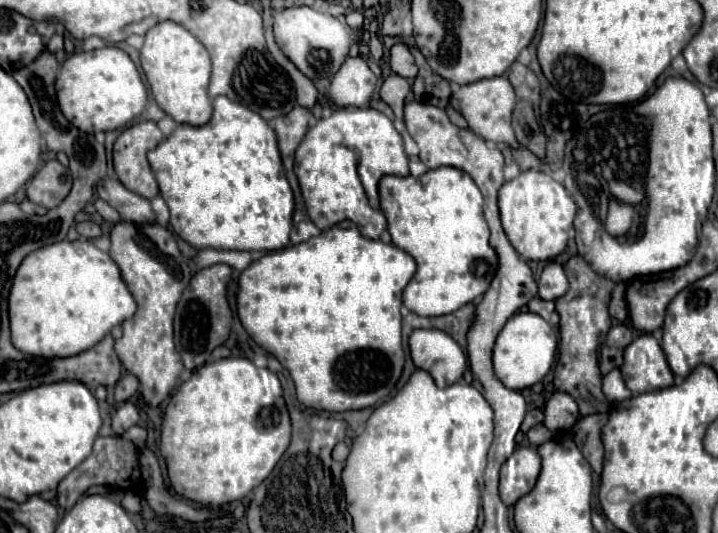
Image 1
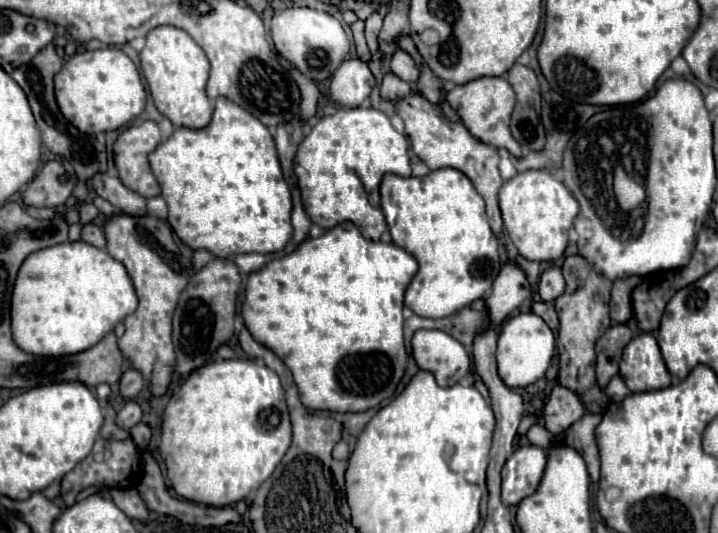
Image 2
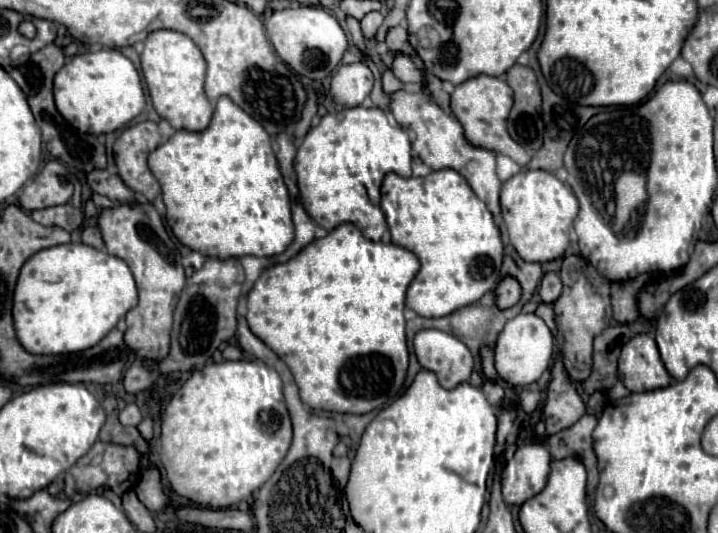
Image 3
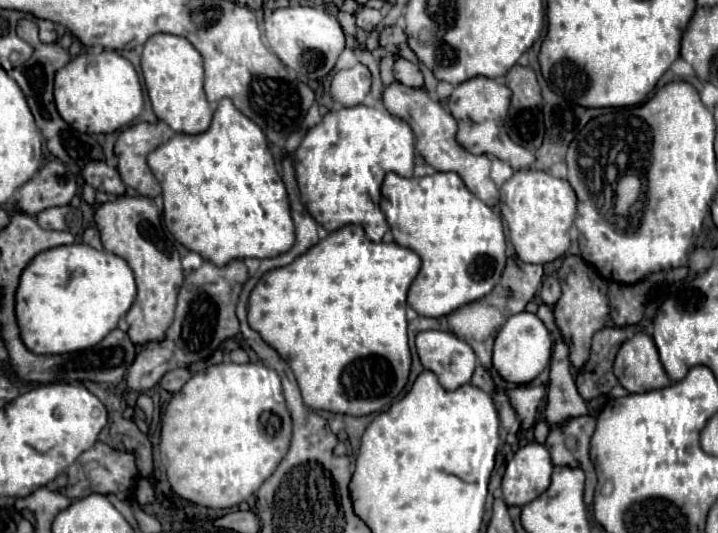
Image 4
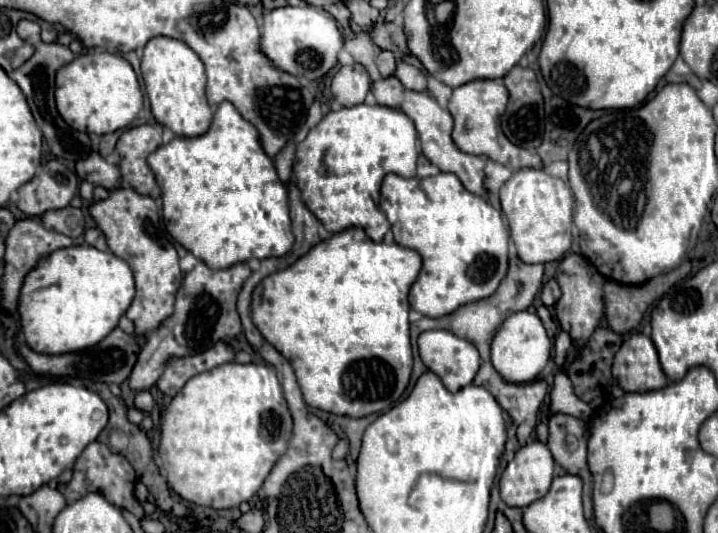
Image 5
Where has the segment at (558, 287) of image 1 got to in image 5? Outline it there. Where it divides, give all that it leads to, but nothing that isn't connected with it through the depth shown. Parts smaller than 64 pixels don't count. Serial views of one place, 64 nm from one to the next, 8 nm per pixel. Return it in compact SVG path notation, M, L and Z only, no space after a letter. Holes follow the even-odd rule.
M548 280L546 284L544 284L544 288L542 288L542 302L544 302L544 306L546 308L550 308L550 306L554 306L556 302L558 302L558 298L560 298L560 288L558 288L558 282L556 280Z

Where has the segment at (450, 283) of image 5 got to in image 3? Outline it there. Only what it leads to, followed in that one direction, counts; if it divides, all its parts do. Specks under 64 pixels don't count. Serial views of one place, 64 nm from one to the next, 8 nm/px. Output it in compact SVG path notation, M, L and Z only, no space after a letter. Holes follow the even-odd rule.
M438 170L438 172L432 172L428 174L426 178L402 178L398 174L386 174L384 182L382 182L382 204L380 204L386 220L388 220L388 226L390 226L390 234L392 242L402 246L402 248L408 248L410 252L414 252L420 260L420 272L416 274L416 278L412 280L412 284L408 286L408 292L406 292L406 306L412 308L416 314L420 316L426 316L426 318L440 318L440 316L448 316L452 314L456 308L462 308L462 306L468 306L476 300L480 300L488 290L492 290L498 282L500 282L500 268L502 268L502 258L504 258L504 244L502 244L502 234L500 234L500 228L496 226L494 222L494 216L492 212L486 208L484 202L480 202L476 198L476 194L472 192L472 188L468 186L468 182L456 172L456 170Z

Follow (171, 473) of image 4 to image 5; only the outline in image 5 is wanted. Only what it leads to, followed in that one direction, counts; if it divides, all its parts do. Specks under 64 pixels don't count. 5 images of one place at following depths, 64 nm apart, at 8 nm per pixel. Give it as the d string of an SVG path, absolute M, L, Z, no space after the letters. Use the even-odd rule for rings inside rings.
M228 362L190 378L186 386L172 398L162 416L158 452L160 458L164 456L164 470L170 488L184 500L216 510L234 508L240 502L250 500L260 490L274 462L286 452L290 432L292 416L288 412L286 400L282 398L282 386L276 370L266 364Z

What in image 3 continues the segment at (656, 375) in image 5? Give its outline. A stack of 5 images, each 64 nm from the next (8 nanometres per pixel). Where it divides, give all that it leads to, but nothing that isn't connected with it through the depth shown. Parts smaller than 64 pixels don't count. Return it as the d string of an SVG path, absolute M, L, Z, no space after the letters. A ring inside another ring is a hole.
M636 334L624 344L618 358L618 378L630 392L666 388L672 382L650 334Z

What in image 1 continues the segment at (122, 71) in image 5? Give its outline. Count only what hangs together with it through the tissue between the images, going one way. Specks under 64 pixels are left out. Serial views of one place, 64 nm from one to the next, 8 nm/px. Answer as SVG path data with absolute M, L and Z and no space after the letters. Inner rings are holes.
M116 46L72 54L56 76L56 96L66 120L86 134L94 134L98 130L108 132L126 126L144 110L148 102L148 92L140 72L130 56Z

